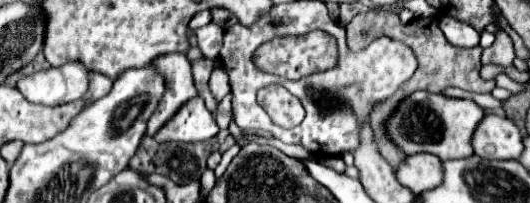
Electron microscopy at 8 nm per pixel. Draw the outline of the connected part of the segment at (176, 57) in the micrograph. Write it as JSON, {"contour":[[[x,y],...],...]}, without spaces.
{"contour":[[[167,53],[153,59],[155,67],[165,75],[165,93],[147,121],[147,135],[155,135],[155,131],[167,123],[169,117],[175,115],[179,105],[183,105],[187,99],[197,95],[193,77],[191,77],[191,63],[183,53]]]}

